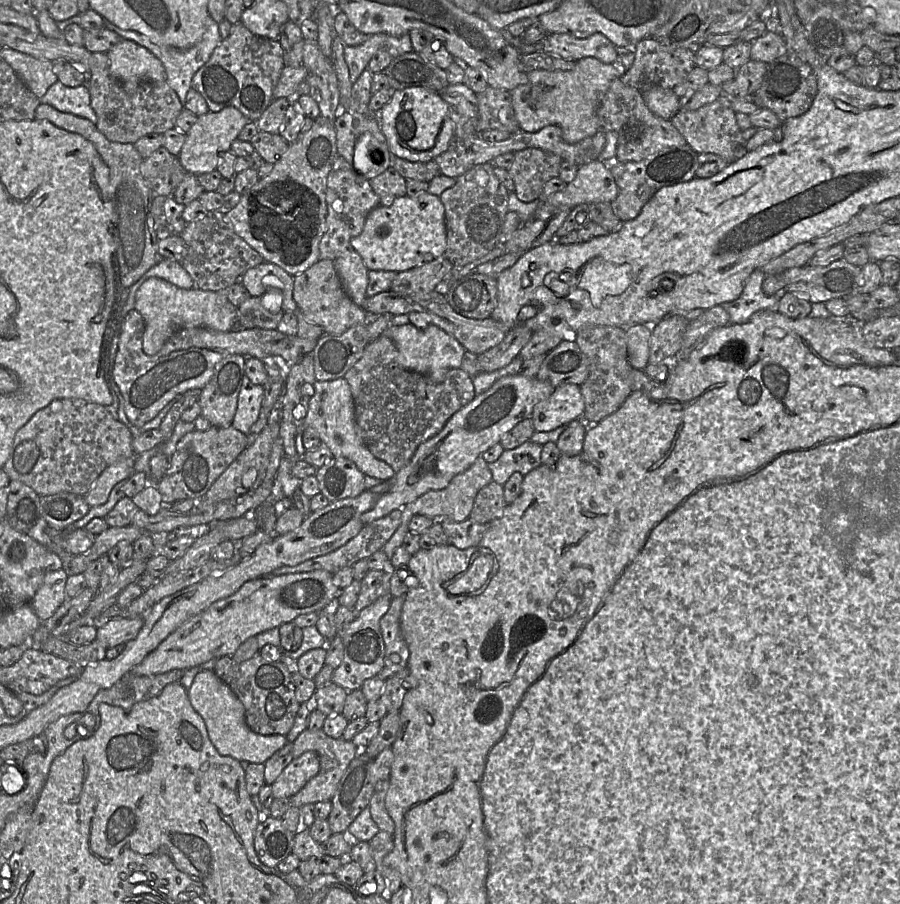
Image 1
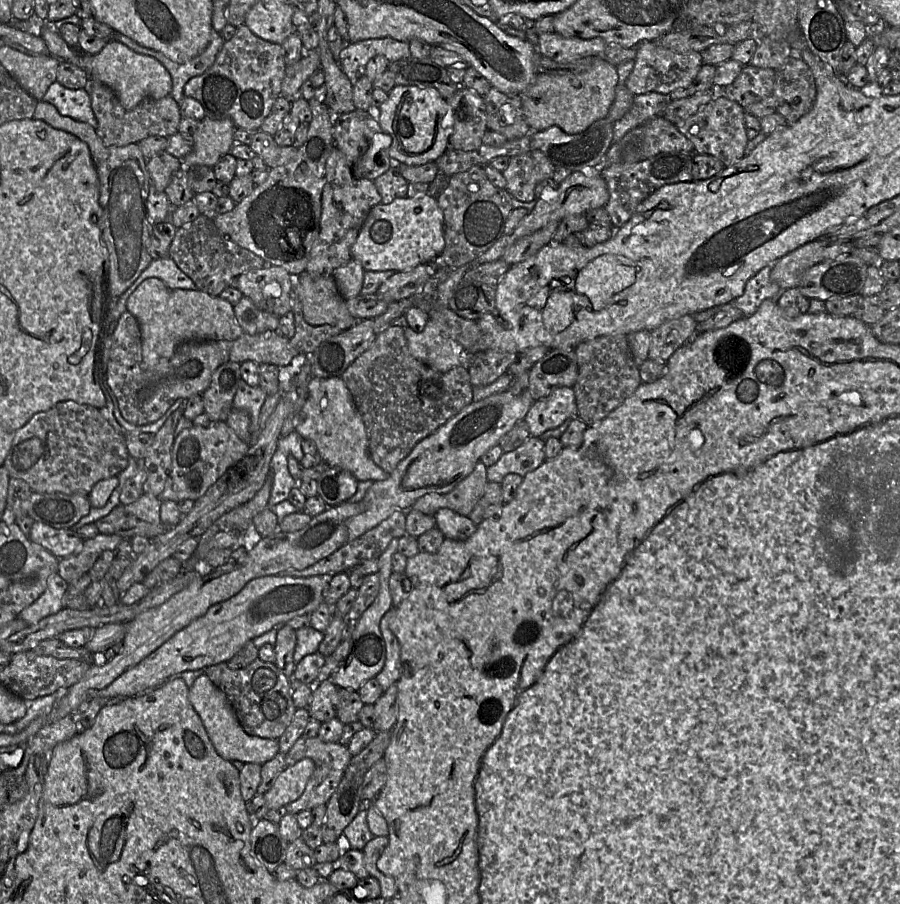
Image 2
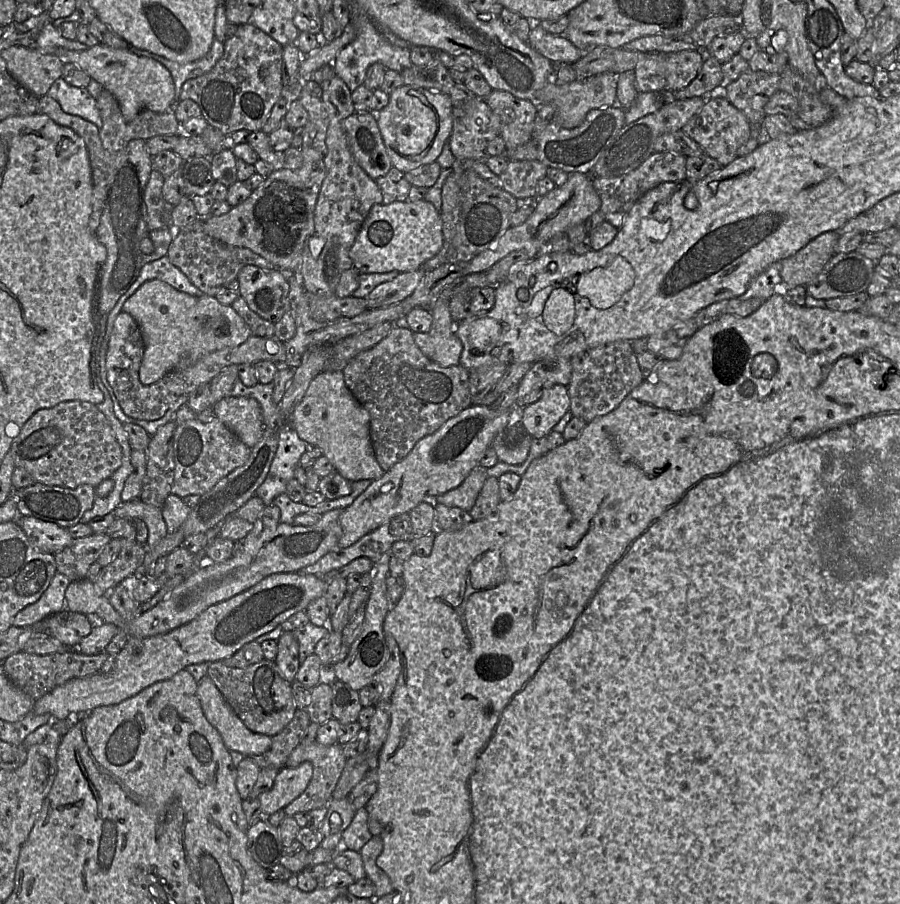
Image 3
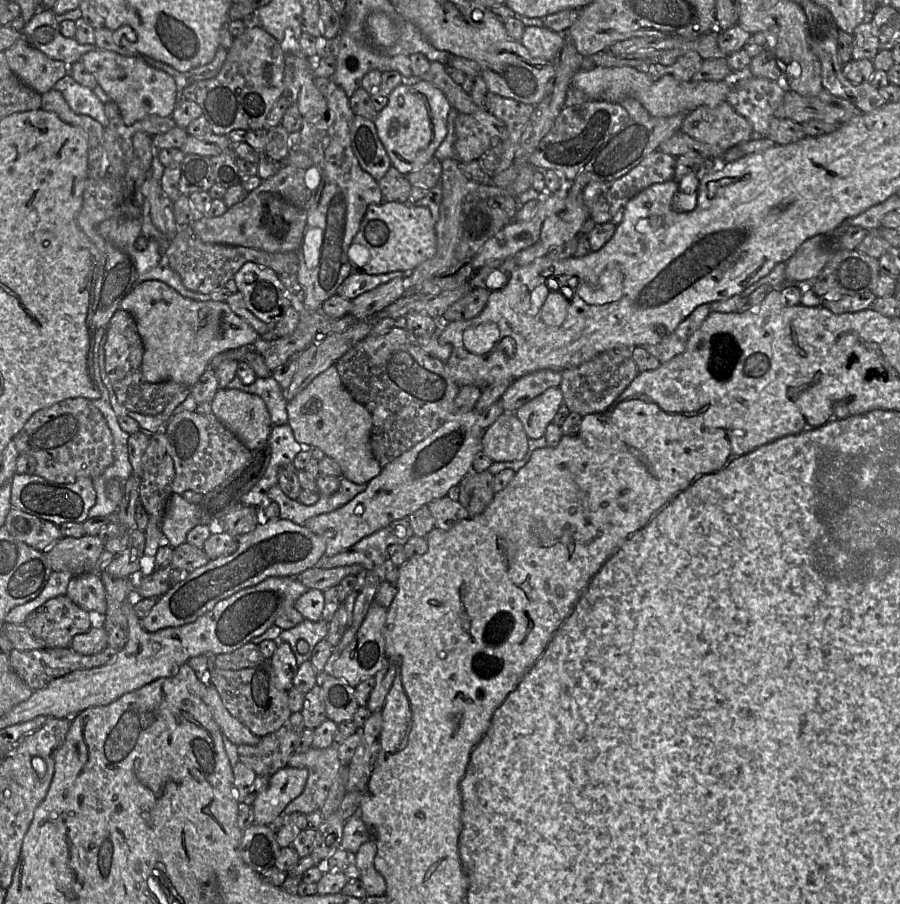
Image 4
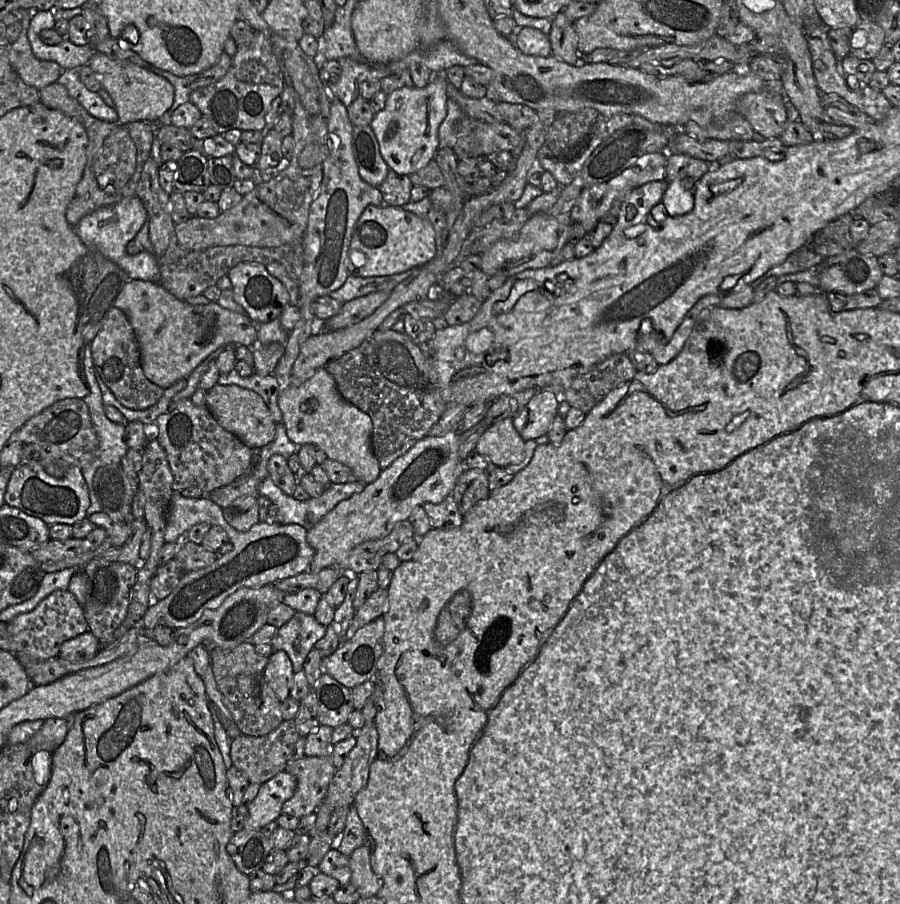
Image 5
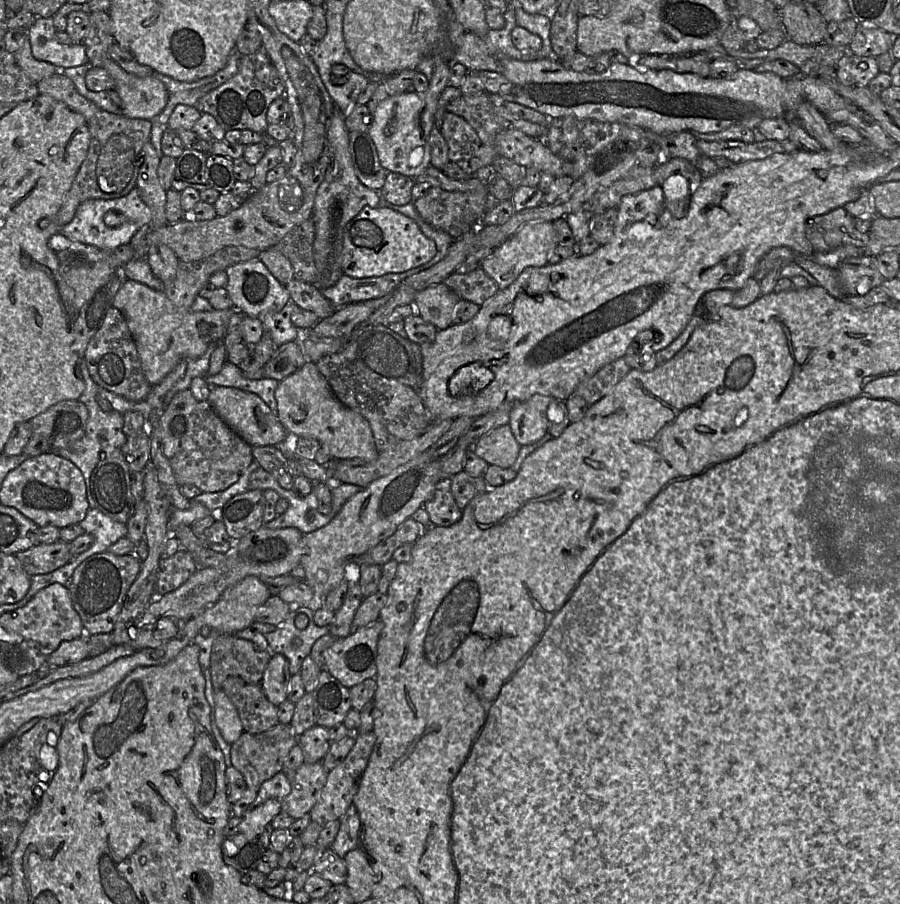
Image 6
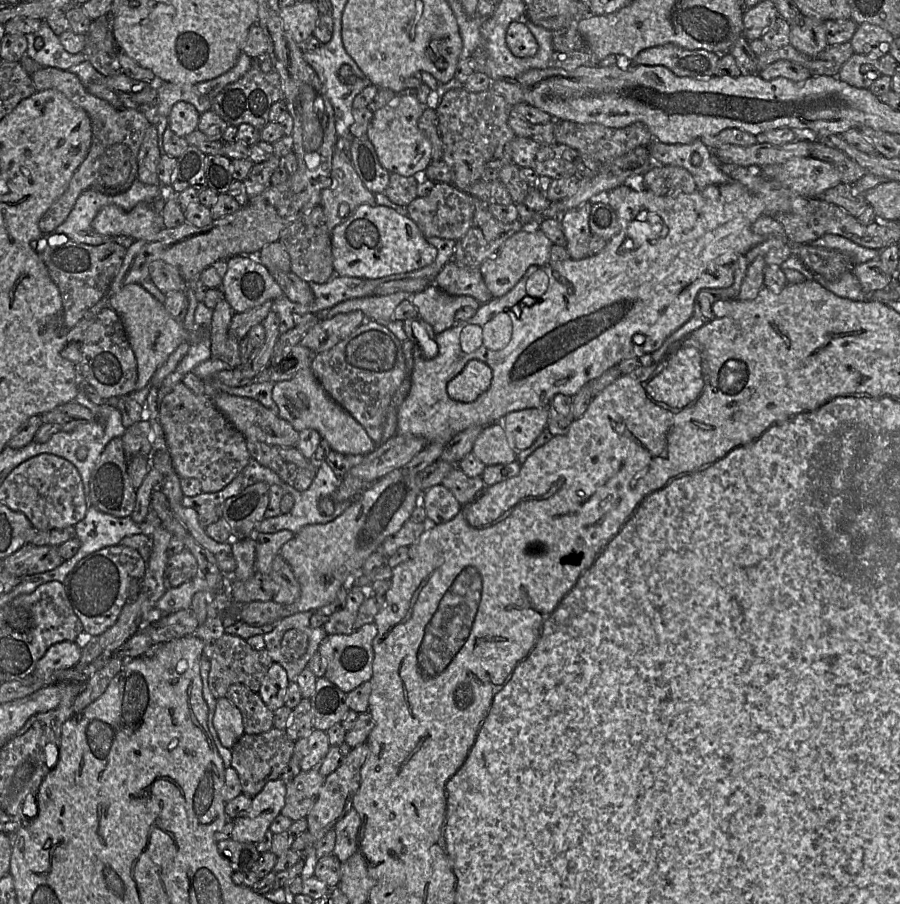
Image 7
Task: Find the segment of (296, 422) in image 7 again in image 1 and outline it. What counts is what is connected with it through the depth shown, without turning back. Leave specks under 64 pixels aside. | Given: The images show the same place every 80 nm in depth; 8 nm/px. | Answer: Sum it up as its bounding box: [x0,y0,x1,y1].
[304,377,395,481]

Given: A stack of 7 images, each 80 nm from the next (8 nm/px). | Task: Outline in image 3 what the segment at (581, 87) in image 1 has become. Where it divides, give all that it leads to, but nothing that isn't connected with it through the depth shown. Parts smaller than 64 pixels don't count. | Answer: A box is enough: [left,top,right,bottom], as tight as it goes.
[535,72,618,129]

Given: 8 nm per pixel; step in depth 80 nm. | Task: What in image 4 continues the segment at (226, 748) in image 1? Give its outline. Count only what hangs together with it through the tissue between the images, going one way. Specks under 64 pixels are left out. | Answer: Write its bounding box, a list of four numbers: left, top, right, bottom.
[204,684,260,745]

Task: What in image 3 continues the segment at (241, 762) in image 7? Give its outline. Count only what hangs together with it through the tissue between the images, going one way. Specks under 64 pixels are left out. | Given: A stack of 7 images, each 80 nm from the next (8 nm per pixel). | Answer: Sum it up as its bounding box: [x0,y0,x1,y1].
[249,709,310,769]

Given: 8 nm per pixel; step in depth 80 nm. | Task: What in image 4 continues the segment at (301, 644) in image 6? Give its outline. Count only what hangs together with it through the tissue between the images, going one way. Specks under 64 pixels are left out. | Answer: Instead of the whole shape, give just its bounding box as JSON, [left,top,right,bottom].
[279,619,328,666]

